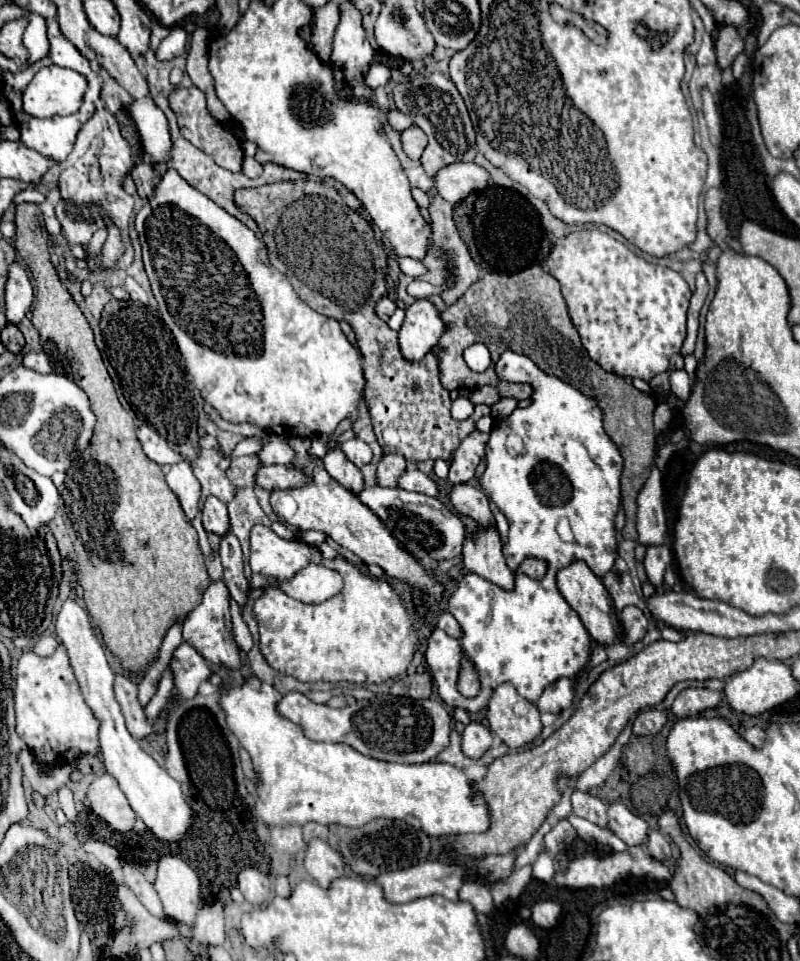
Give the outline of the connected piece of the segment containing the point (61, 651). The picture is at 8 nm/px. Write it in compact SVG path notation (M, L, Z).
M60 643L54 655L40 657L34 651L22 653L16 669L16 731L42 765L66 765L82 755L98 755L98 721L86 705L76 681L66 647Z

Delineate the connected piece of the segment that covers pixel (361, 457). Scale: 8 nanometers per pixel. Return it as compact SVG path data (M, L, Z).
M350 439L340 445L340 449L346 453L346 457L356 465L362 467L372 461L372 449L362 439Z

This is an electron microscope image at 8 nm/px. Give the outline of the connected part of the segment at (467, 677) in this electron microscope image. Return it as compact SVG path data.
M466 661L466 669L462 669L462 677L458 677L458 691L464 697L478 695L478 677L474 677L474 669L470 669L470 661Z

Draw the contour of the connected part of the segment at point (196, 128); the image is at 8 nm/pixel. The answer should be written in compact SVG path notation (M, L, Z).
M176 87L170 95L170 107L172 111L176 113L178 117L178 127L180 127L180 133L184 137L190 137L190 143L196 145L198 149L202 149L204 153L208 153L220 167L228 169L228 171L242 171L242 157L244 157L244 151L238 143L238 139L226 131L206 109L206 97L204 93L198 89L198 87L190 87L190 89L184 89L184 87Z

